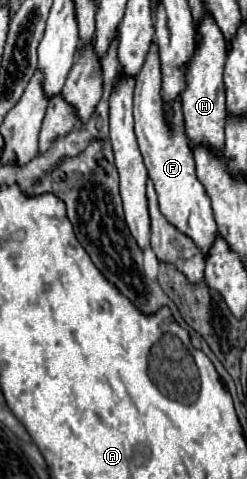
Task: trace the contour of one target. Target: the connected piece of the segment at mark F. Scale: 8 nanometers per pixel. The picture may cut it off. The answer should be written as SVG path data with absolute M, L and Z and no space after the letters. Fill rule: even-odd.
M151 45L149 57L137 75L135 81L135 107L133 107L133 117L135 117L135 135L139 141L139 149L143 155L143 163L147 167L149 179L155 185L155 191L159 195L159 207L165 219L179 229L183 235L187 235L197 249L203 251L207 257L209 249L215 245L217 239L217 223L213 219L211 203L209 197L205 195L203 185L197 181L195 175L195 161L193 153L189 149L189 141L185 141L185 129L183 129L183 117L181 117L181 103L177 101L175 105L175 117L173 117L173 129L169 129L163 121L161 113L161 65L157 61L157 45Z

